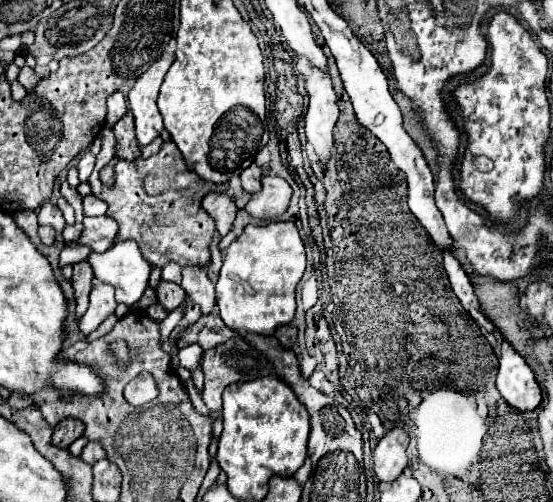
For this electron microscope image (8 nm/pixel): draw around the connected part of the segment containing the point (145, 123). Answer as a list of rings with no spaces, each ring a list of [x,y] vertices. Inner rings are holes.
[[[170,53],[162,55],[162,59],[158,59],[146,73],[142,73],[136,79],[134,87],[128,93],[128,109],[134,115],[136,139],[140,145],[148,145],[164,129],[162,115],[156,107],[156,99],[158,99],[158,91],[164,81],[164,75],[170,69],[172,61],[174,61],[174,55]]]

